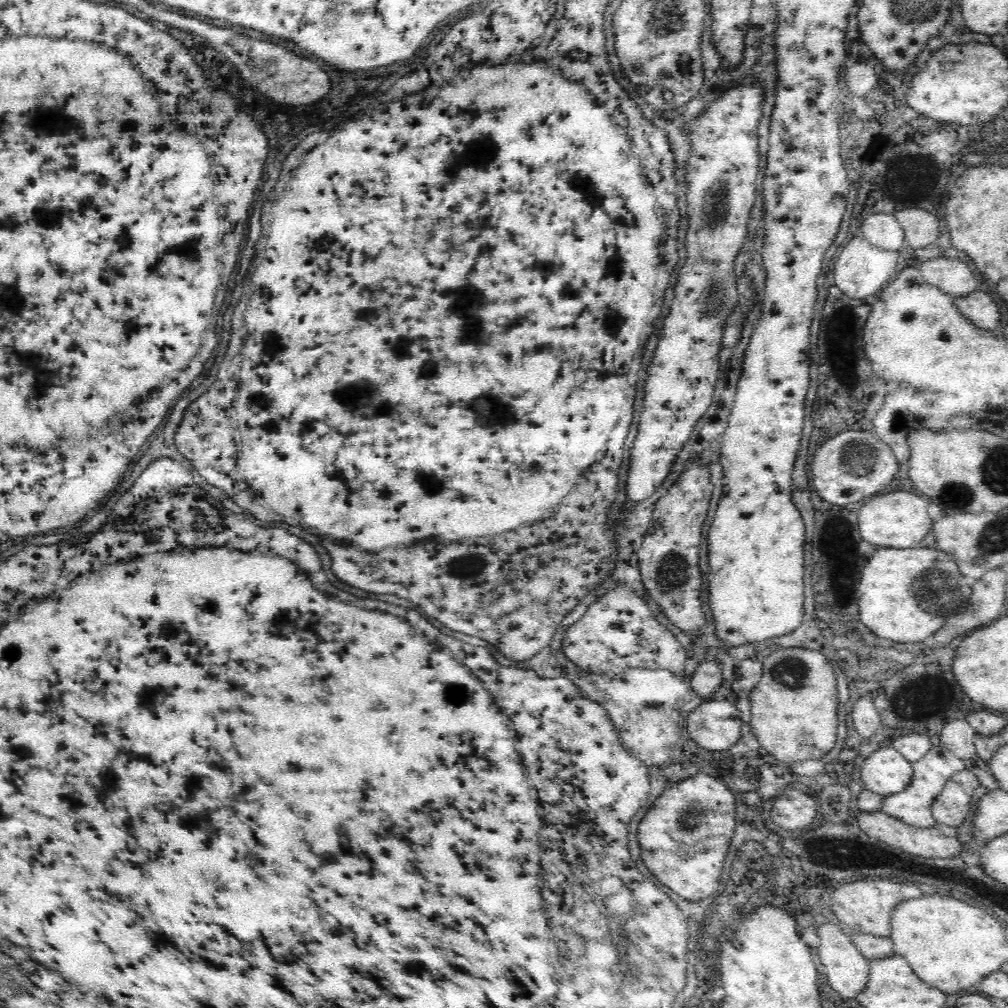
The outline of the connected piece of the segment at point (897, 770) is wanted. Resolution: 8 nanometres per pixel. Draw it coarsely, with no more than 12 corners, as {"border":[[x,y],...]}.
{"border":[[893,746],[866,758],[864,788],[886,797],[912,781],[913,762]]}

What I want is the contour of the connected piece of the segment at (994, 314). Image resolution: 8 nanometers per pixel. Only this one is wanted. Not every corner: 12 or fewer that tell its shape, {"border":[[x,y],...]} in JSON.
{"border":[[984,290],[956,297],[960,314],[980,330],[1002,324],[1000,304]]}

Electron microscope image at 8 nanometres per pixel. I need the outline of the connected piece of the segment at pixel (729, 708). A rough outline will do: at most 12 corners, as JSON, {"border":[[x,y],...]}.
{"border":[[706,701],[686,721],[708,750],[728,750],[742,730],[728,701]]}

